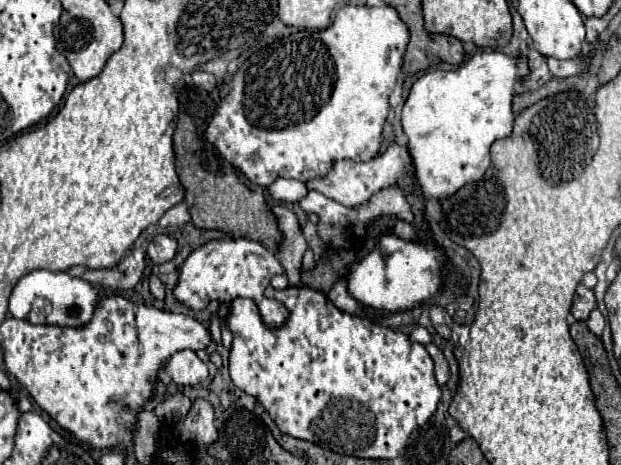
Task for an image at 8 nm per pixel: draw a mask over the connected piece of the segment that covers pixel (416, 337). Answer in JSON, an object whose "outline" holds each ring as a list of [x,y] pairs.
{"outline":[[[417,325],[417,327],[415,327],[407,337],[409,337],[409,341],[411,341],[411,343],[423,343],[423,345],[427,345],[427,343],[431,341],[429,331],[427,331],[427,329],[423,329],[423,327],[419,327],[419,325]]]}

